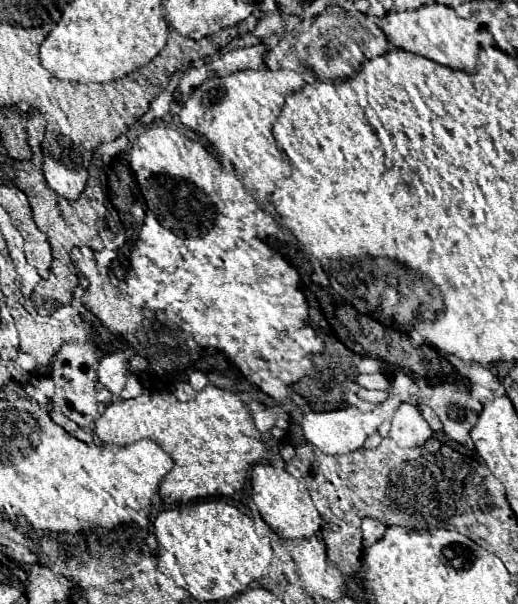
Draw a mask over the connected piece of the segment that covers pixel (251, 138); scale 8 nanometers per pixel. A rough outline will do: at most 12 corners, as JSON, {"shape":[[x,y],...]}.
{"shape":[[291,70],[209,78],[179,104],[253,190],[289,174],[271,124]]}

